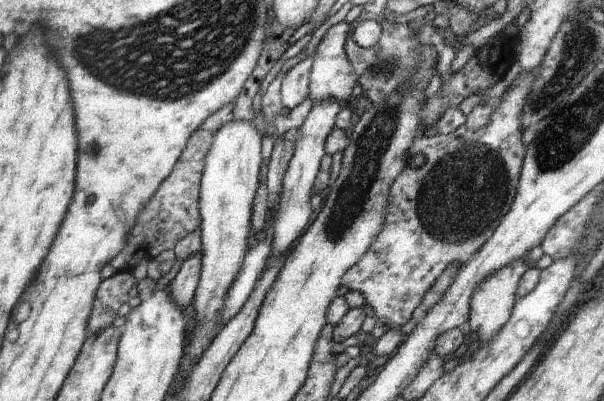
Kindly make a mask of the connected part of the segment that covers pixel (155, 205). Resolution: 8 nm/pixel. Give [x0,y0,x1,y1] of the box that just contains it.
[111,101,235,272]

